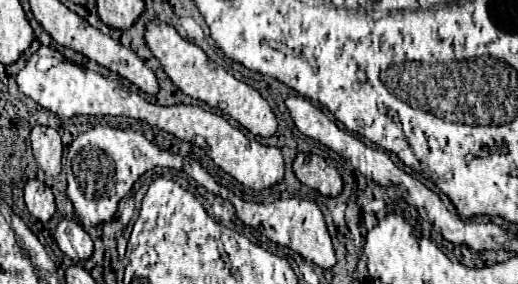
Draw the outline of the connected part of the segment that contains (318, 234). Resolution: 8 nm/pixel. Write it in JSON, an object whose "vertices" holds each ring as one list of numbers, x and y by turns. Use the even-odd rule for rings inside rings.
{"vertices":[[234,194,230,198,232,198,232,206,236,208,236,216,246,226,252,226,256,230,266,228,266,236,272,242,280,246,288,246,290,250,298,252,302,258,314,262,320,268,332,268,336,264,336,256,334,256,330,234,326,230,324,216,314,202,302,198,288,198,288,200,274,200,270,204,254,204,254,202,240,200]]}

